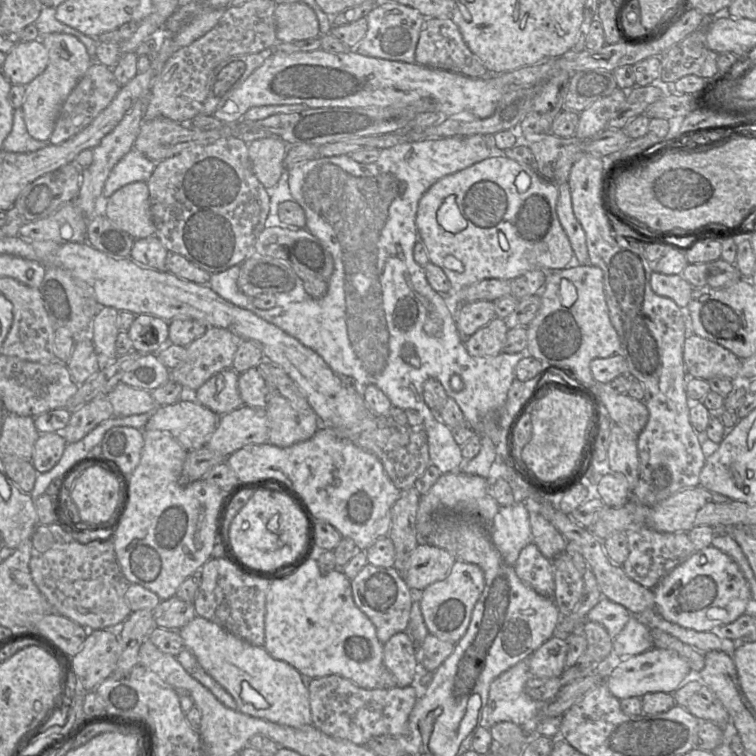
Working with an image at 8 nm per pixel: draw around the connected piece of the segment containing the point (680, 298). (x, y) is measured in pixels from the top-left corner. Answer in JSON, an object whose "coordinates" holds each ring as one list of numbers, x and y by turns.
{"coordinates":[[657,271,652,272,650,284,657,295,672,299,682,309,687,308,694,290,682,275,666,275]]}

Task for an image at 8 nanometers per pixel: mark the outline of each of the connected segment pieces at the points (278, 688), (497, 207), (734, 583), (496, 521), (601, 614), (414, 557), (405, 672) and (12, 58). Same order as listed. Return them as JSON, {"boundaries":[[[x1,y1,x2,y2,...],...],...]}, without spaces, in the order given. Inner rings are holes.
{"boundaries":[[[196,615,178,632,184,647,194,654,201,667,232,696,239,712,296,728,312,724,309,691,304,682,309,682,313,678,301,675,288,663,274,659,263,646,254,646,203,617]],[[503,155,482,160,459,172,443,177,421,197,416,227,429,261,440,267,452,290,460,290,484,279,513,280,532,270,563,270,574,256,562,228,556,205,558,185,526,165]],[[712,545,703,548,700,551,696,551,689,558,687,558,685,561,675,567,658,583,653,591,655,594,655,609,659,615,661,615,666,621,677,624,687,629,695,630,697,632,711,632,714,627,721,627,730,624,745,613,751,612,751,610,753,609,753,600,748,582,744,578,738,565,728,555,713,547]],[[520,502,510,506,500,506,489,525,489,533,492,544,504,562,513,566,520,551,526,545,533,543,528,510]],[[601,597,599,602,588,612,585,621,602,625,613,639,622,631,630,617,631,614,622,605]],[[420,541,400,574,407,586,418,593,430,584,445,579,455,561,456,558,448,551]],[[407,632,393,635,383,646,383,664,396,678,397,687,407,687,419,674,418,647]],[[40,39,20,41,9,53,1,68,12,85,28,85,47,68,49,53]]]}

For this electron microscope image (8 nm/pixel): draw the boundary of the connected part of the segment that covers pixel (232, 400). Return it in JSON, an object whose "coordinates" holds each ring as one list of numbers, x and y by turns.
{"coordinates":[[232,368,216,373,192,395,197,402,217,415,224,415,241,407,243,401,238,390,239,373]]}

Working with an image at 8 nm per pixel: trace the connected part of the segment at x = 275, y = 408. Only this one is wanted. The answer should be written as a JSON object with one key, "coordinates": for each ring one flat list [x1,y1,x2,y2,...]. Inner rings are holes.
{"coordinates":[[279,393,270,395,264,411,268,420,268,442,278,447,306,441,321,426,313,409,298,410]]}

